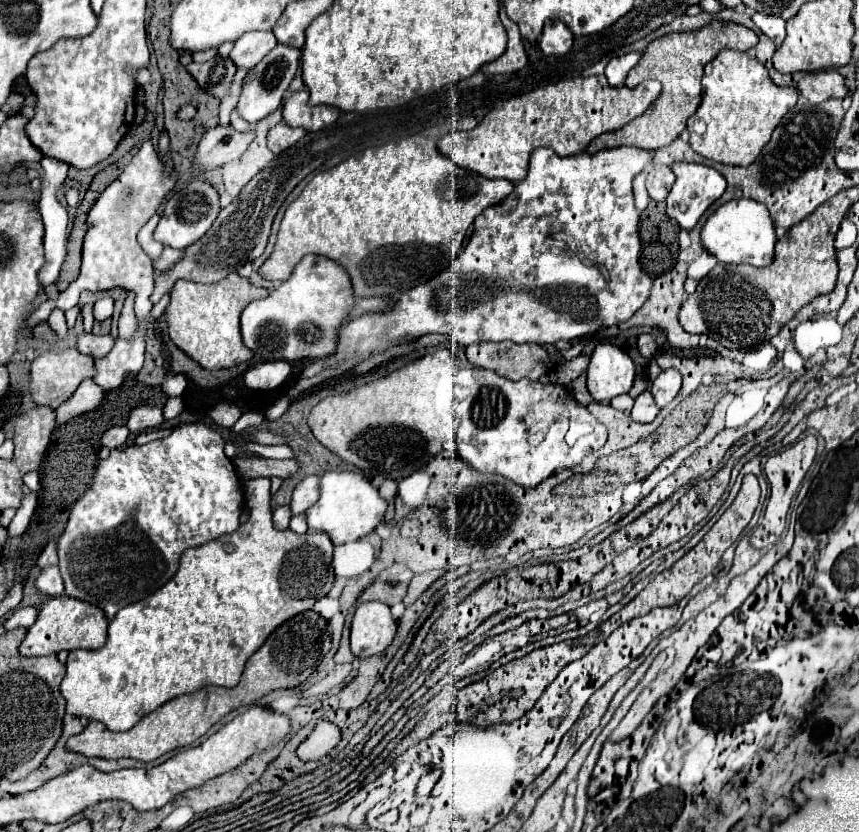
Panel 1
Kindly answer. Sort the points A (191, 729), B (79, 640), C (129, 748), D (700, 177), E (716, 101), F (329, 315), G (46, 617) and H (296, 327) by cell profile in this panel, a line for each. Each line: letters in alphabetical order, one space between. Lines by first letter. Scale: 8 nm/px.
A C
B G
D
E
F H

